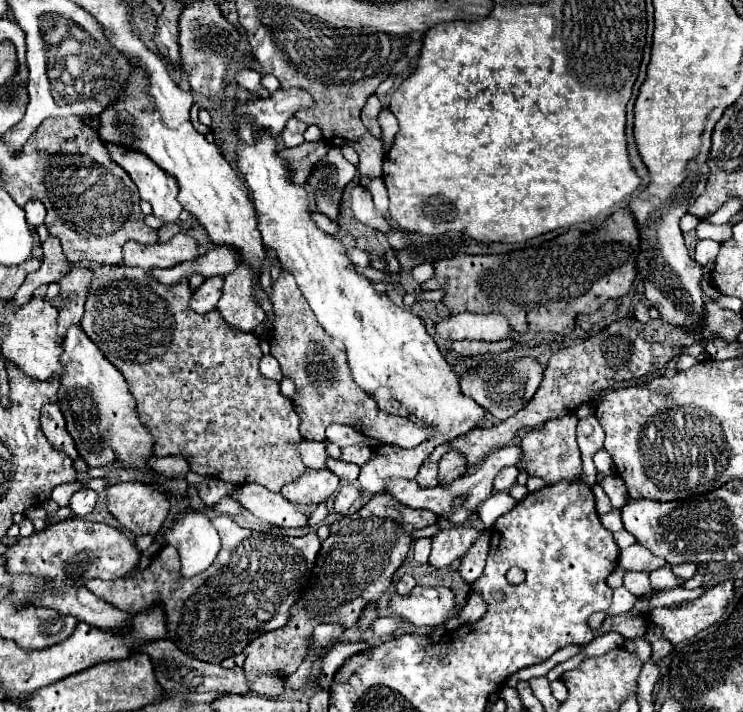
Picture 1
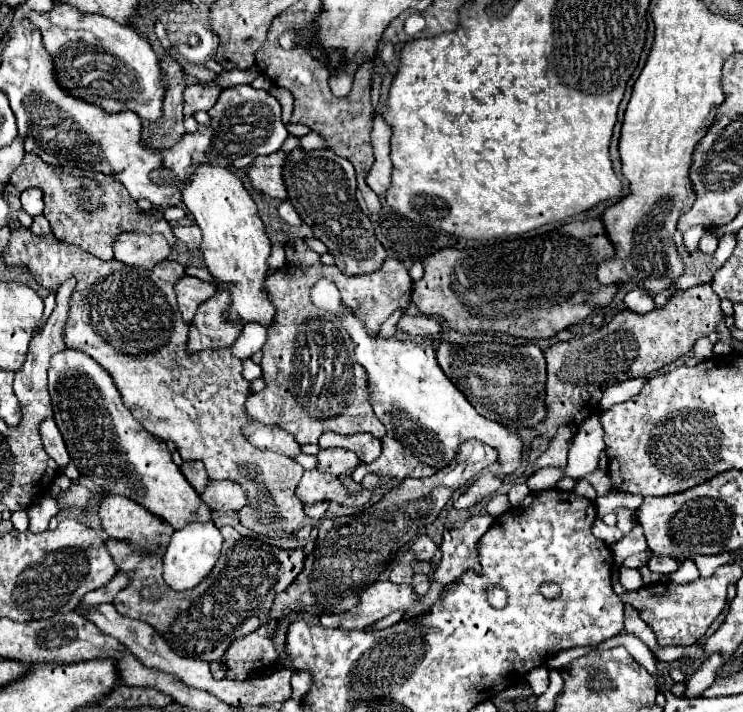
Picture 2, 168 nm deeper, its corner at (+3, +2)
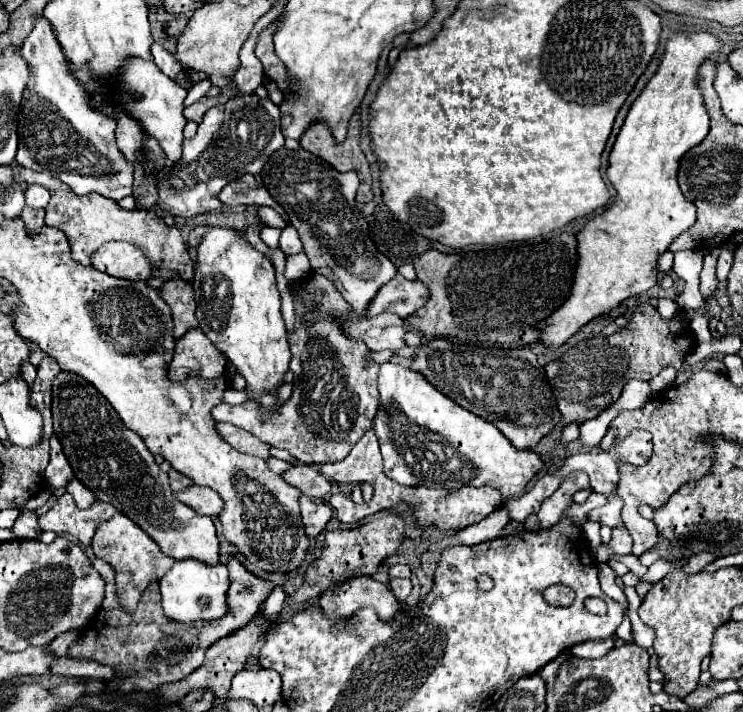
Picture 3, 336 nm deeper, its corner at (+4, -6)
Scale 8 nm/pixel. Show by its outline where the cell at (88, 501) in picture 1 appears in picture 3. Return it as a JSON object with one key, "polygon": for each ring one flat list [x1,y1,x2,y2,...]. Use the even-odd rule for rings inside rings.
{"polygon":[[24,511,14,523,14,533,18,539,40,539,42,529,38,527,36,511]]}

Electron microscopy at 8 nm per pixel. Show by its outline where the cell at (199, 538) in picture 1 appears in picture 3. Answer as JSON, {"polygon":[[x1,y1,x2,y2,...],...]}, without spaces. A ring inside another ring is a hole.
{"polygon":[[182,559,172,565,172,569,160,579,162,591,162,609,168,619,176,619,182,623,192,623,198,619,220,619,226,607,226,591,228,591,228,569,224,563,206,565,198,559]]}

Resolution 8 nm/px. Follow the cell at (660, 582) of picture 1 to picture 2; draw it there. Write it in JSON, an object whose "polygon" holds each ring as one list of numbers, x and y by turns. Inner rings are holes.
{"polygon":[[653,555,653,557,649,559,649,563,647,563,647,565,649,565,649,569,651,569,651,571,655,571,655,573,669,575,669,573,677,571,681,563,677,563,675,559,669,559,669,555]]}

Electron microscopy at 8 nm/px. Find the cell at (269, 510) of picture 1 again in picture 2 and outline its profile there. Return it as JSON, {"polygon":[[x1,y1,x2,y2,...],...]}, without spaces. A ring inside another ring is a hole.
{"polygon":[[207,481,201,499,213,511,239,511,243,505,247,505,245,491,233,481]]}

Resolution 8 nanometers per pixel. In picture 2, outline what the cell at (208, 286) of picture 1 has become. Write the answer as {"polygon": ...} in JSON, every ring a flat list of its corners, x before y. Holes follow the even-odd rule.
{"polygon":[[183,275,177,283,175,283,175,291,177,291,177,299,179,299,179,311,181,317,189,323,193,319,193,315,197,313,197,307,215,295,213,291,215,287,207,281,201,281,197,277,189,277]]}

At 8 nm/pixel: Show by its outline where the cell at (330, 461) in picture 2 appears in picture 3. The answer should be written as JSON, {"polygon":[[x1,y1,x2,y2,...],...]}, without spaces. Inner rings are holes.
{"polygon":[[296,465,290,471,284,473,284,479,288,479,288,483,292,483,294,487,300,487,300,491,308,497,328,497,332,483,318,471,314,471,310,465]]}

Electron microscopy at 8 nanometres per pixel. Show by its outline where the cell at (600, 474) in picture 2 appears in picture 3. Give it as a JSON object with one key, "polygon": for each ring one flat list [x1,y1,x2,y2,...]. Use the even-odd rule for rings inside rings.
{"polygon":[[584,473,570,475,570,477,542,503,537,513,540,527,544,529,556,524,560,520,563,512,574,502,572,499,574,493,580,491,580,489,592,491,590,481,588,481,588,475,584,475]]}

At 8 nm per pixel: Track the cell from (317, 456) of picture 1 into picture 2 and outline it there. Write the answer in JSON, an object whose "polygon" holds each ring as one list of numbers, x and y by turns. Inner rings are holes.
{"polygon":[[253,421,243,427,243,435,249,443,253,443,259,449,275,451,275,453,281,453,287,457,293,457,299,453,299,445,293,439,293,435,289,435,287,431,283,431,279,427,271,427,271,425]]}

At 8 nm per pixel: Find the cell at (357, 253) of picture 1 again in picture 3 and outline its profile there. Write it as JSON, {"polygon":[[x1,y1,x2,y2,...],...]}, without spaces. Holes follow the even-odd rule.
{"polygon":[[288,225,286,229,282,229,282,237,280,237,280,249,286,253,286,255,296,255,296,253,302,253,304,247,302,247,302,241,298,237,298,231]]}

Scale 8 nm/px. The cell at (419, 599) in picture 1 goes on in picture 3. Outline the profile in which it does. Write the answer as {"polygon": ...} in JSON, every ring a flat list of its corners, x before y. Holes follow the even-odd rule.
{"polygon":[[360,577,352,583,344,583,340,591,328,591,328,595,320,597,320,607,324,617,330,621,350,619,360,609,372,607,376,615,388,623,400,611,400,603,392,591,384,583,378,583,370,577]]}

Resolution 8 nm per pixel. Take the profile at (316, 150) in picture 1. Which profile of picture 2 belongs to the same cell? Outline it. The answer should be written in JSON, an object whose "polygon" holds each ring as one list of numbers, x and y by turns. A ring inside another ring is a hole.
{"polygon":[[273,153,267,157,257,157,251,165,251,169,247,171,251,185,267,195,267,197,275,197,275,199,286,199,287,191,281,179,281,167,285,161,285,153]]}

